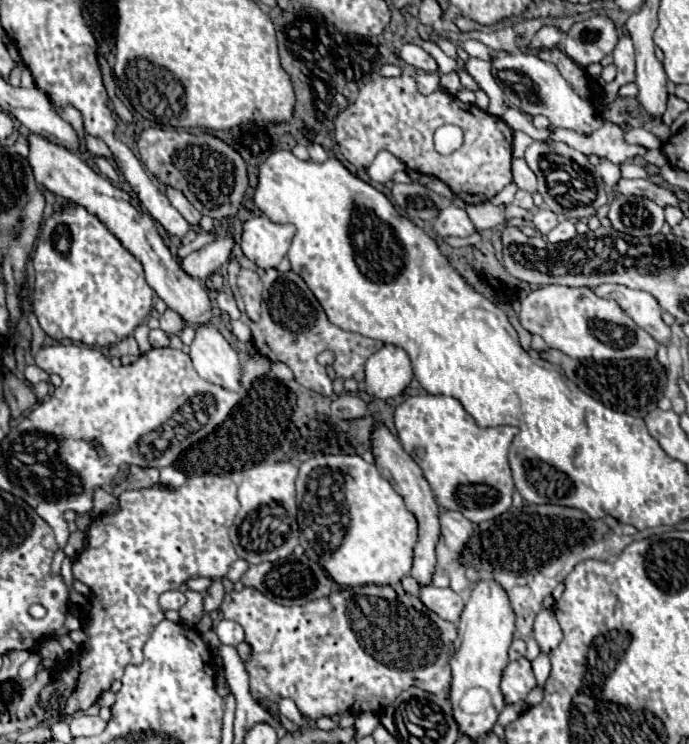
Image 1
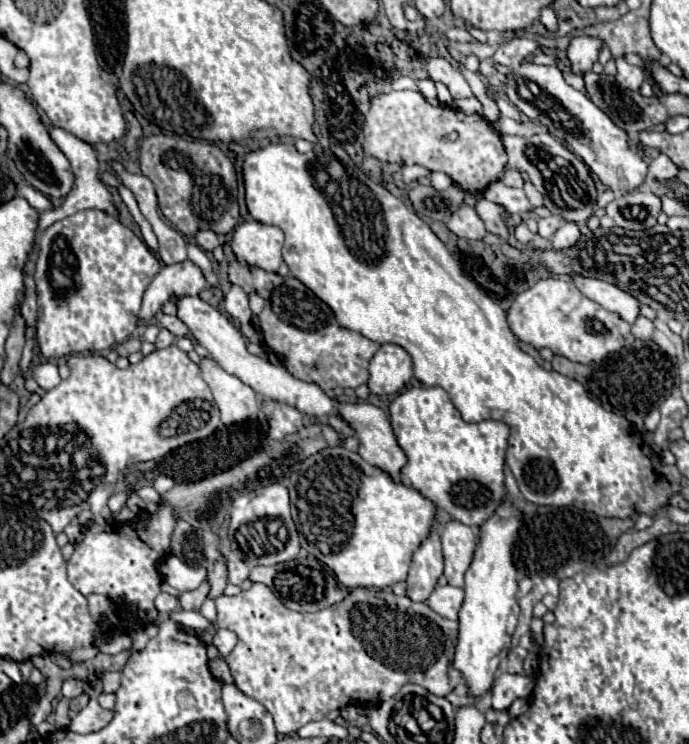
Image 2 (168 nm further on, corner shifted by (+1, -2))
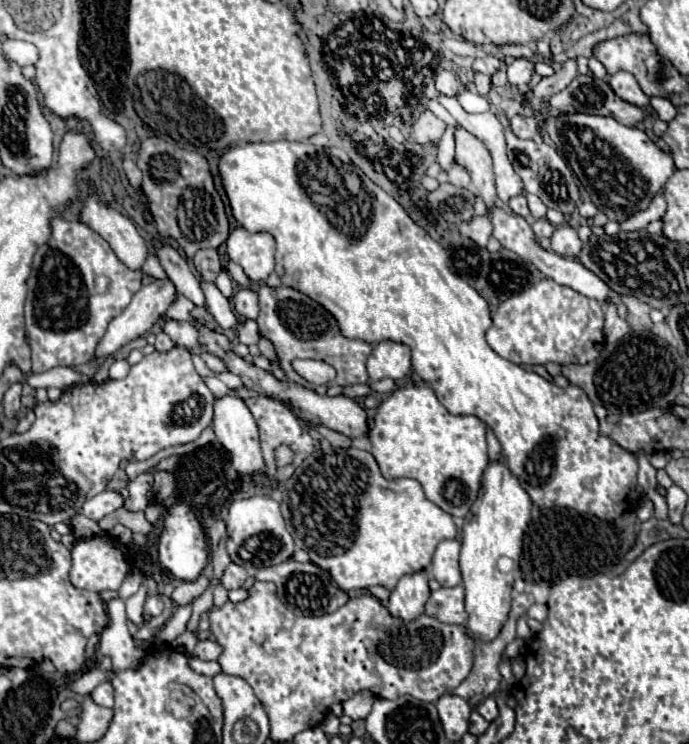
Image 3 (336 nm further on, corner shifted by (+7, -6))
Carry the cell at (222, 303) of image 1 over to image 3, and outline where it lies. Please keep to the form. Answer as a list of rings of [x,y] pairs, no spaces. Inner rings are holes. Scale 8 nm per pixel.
[[[239,289],[233,295],[233,307],[239,317],[243,319],[257,319],[259,315],[259,301],[253,289]]]

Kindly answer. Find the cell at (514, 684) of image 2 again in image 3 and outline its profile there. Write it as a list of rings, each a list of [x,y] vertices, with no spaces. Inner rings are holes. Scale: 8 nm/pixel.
[[[487,697],[487,699],[477,707],[477,711],[479,711],[487,721],[493,721],[493,719],[499,715],[499,709],[497,709],[497,703],[495,703],[493,697]]]

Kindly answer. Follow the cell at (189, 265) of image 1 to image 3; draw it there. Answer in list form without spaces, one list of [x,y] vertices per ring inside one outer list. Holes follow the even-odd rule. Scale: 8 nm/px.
[[[155,279],[153,283],[143,285],[143,287],[133,295],[133,299],[131,299],[131,303],[127,305],[127,309],[109,323],[103,339],[99,341],[99,347],[95,347],[95,359],[99,359],[99,357],[105,359],[105,357],[113,355],[117,349],[121,349],[125,343],[133,341],[135,337],[145,335],[145,333],[153,327],[153,323],[159,319],[159,315],[165,315],[167,307],[169,307],[171,301],[175,299],[175,293],[177,293],[177,289],[173,287],[173,283],[171,283],[169,279],[165,279],[165,281]]]

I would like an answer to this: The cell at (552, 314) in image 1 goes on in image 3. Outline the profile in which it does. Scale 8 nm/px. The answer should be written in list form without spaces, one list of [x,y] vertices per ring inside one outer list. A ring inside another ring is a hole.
[[[541,279],[497,307],[485,339],[495,353],[515,365],[589,363],[597,359],[605,343],[603,309],[595,299],[587,299],[571,287],[563,287],[553,279]]]

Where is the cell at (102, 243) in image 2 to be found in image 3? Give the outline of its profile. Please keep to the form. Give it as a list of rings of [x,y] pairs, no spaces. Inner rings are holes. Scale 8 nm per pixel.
[[[63,217],[53,219],[51,239],[39,247],[33,259],[33,271],[27,281],[27,301],[25,301],[25,331],[31,347],[33,373],[43,373],[59,365],[77,367],[93,361],[95,345],[105,335],[105,329],[113,317],[117,317],[135,291],[143,285],[143,273],[131,271],[123,265],[111,251],[109,243],[91,231],[81,221],[67,221]]]

